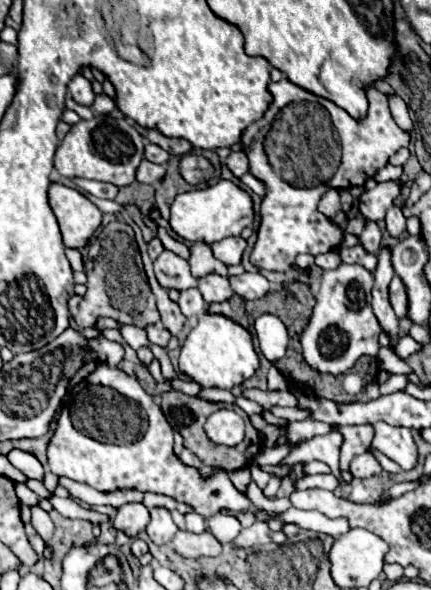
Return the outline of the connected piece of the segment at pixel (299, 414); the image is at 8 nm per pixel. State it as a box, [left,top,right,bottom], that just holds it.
[270,406,309,421]

